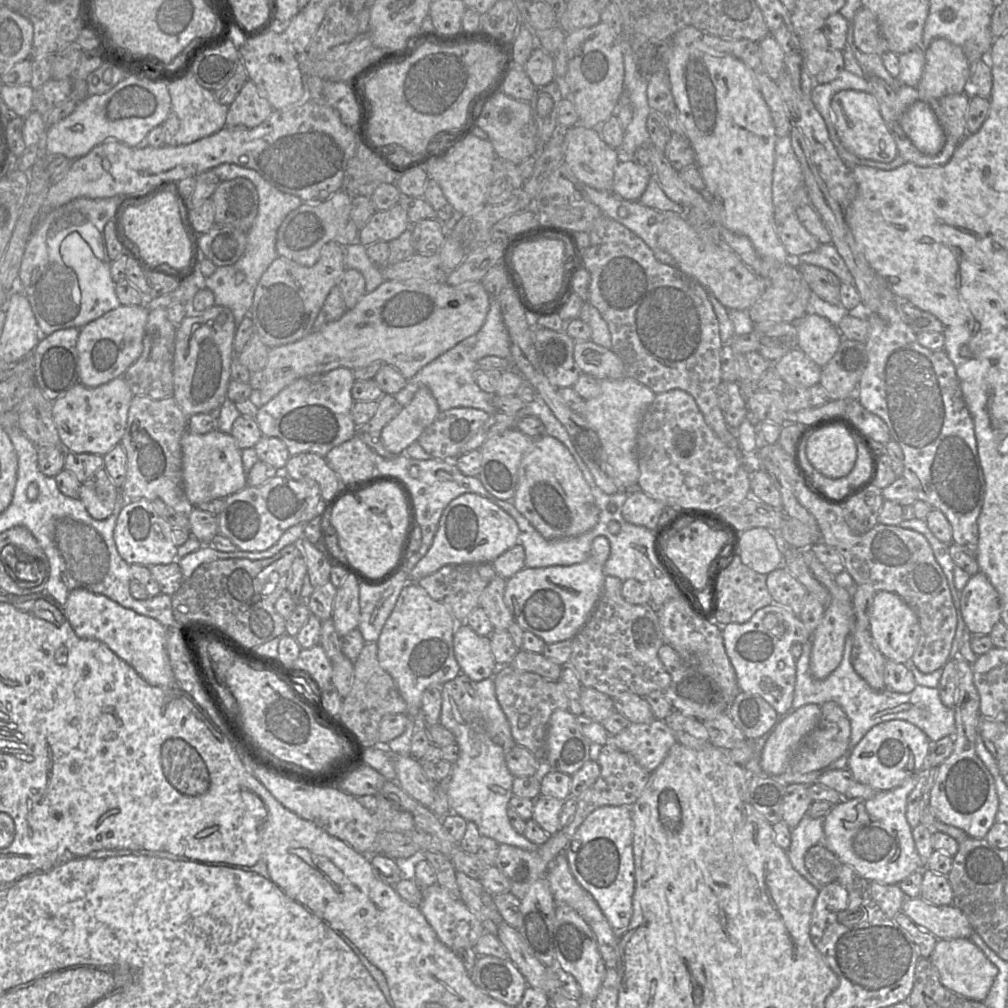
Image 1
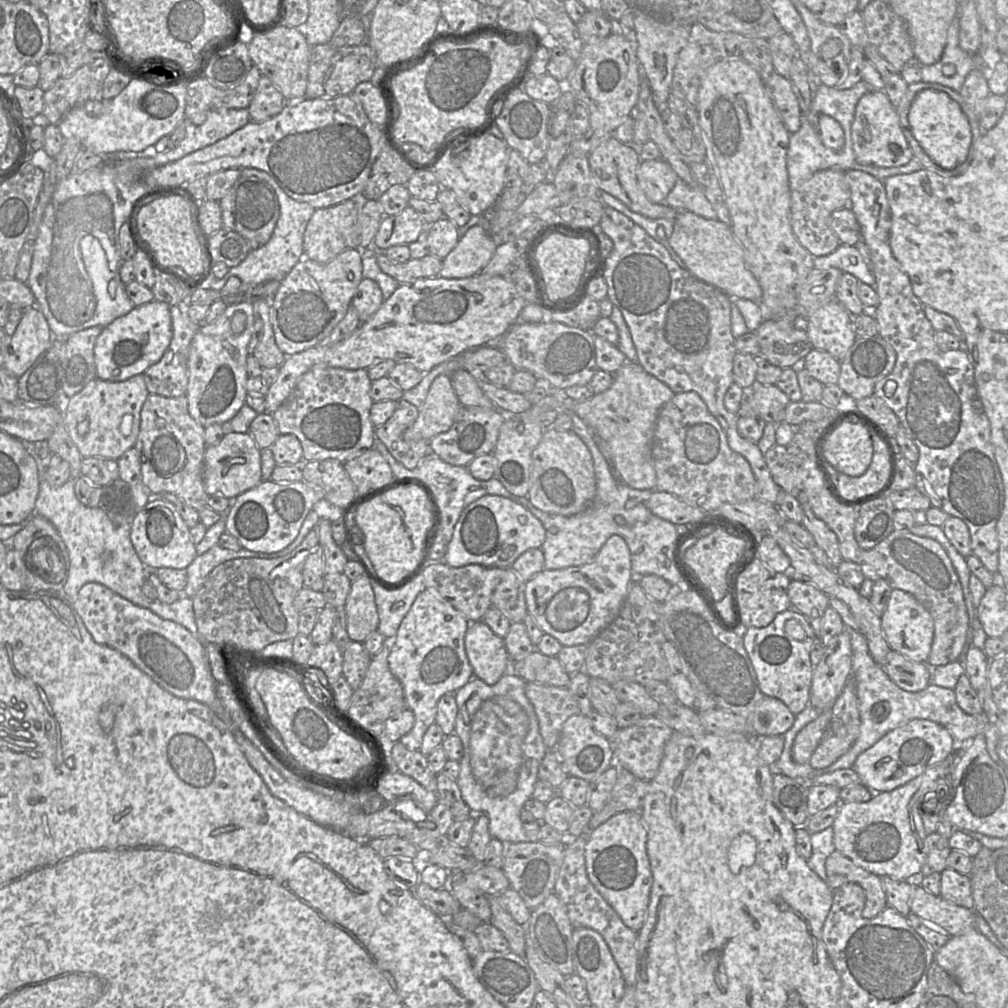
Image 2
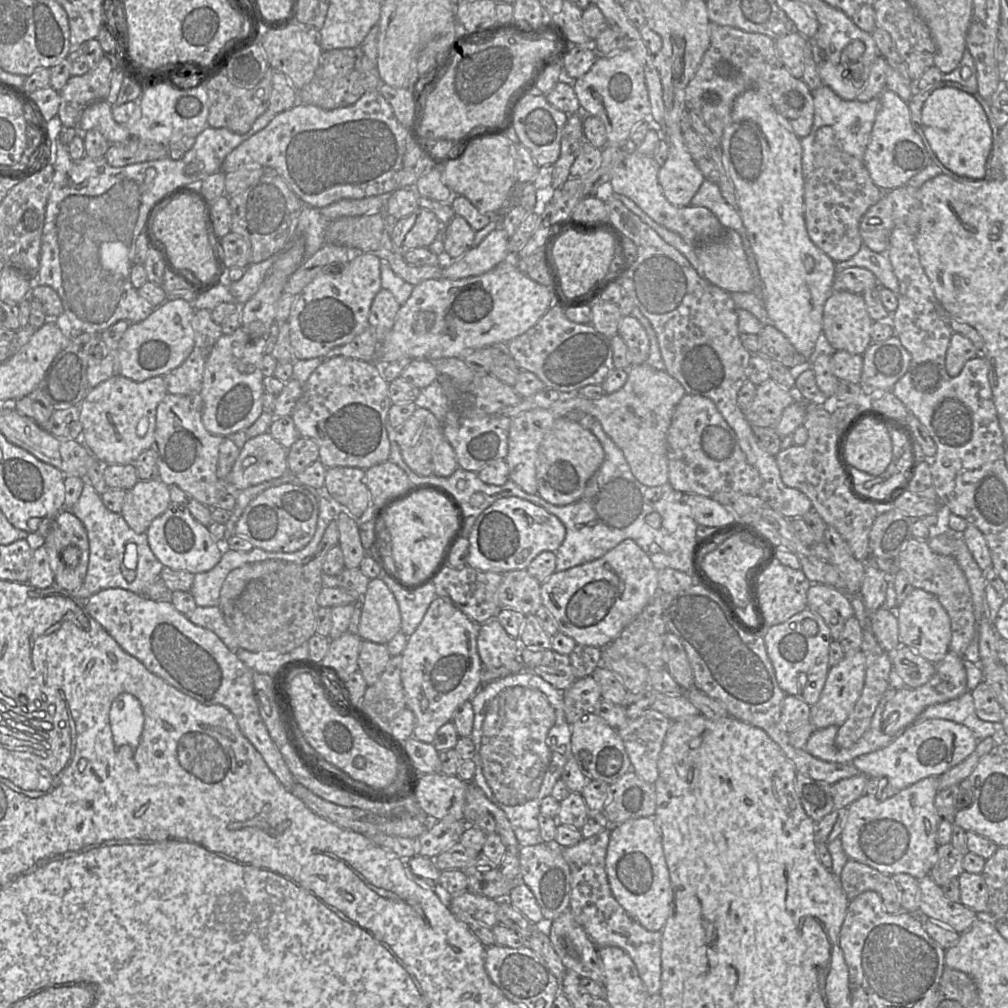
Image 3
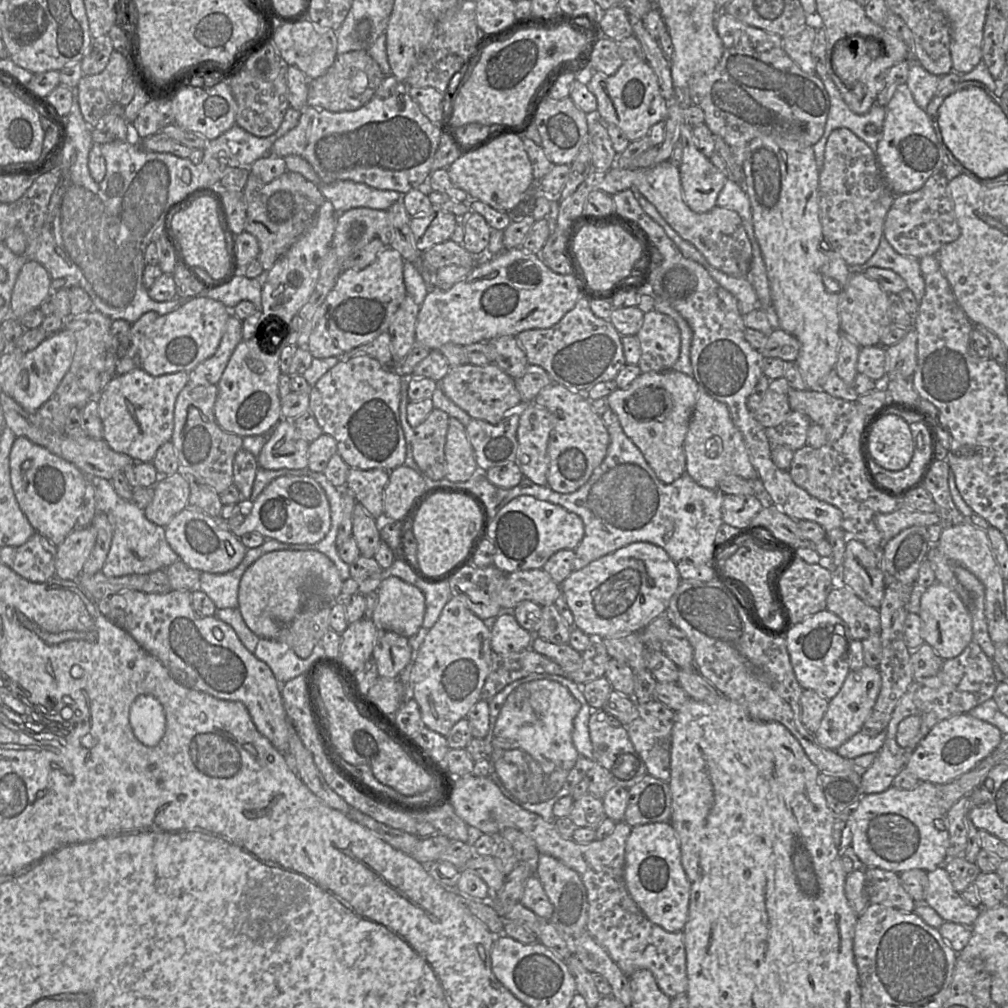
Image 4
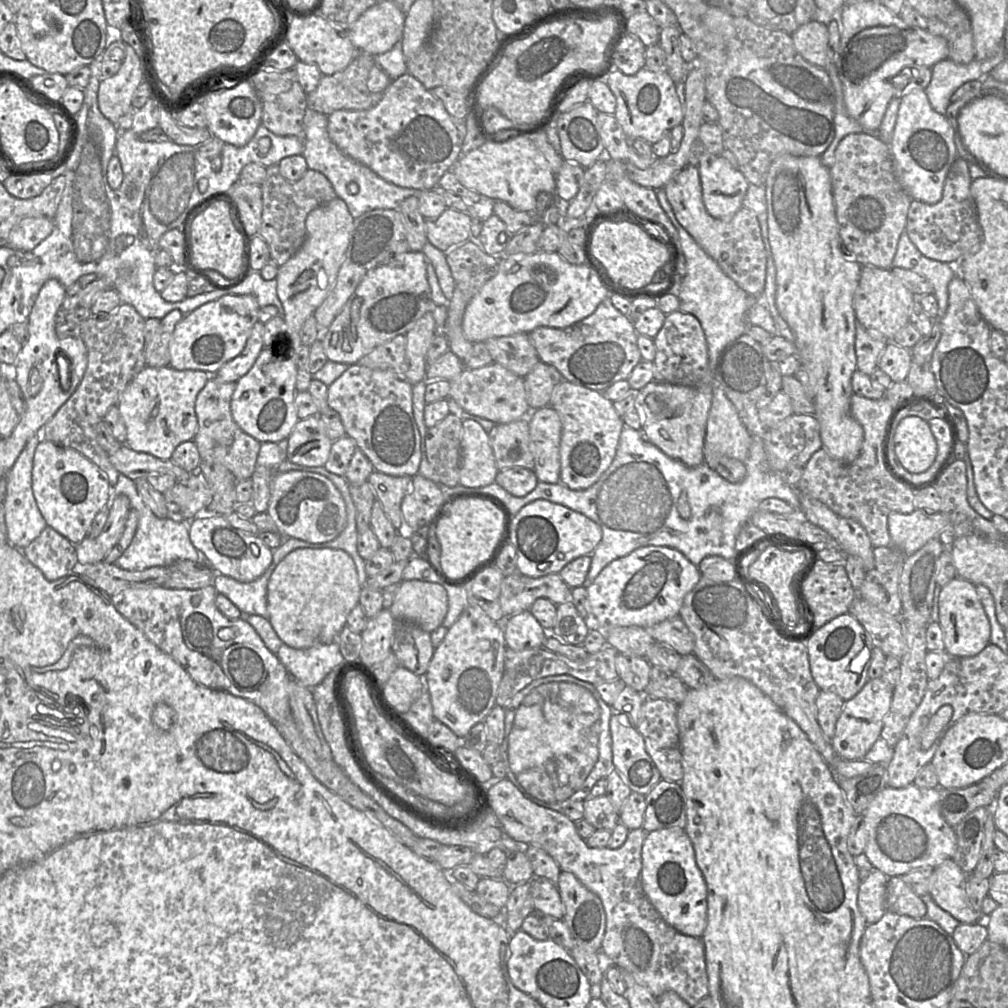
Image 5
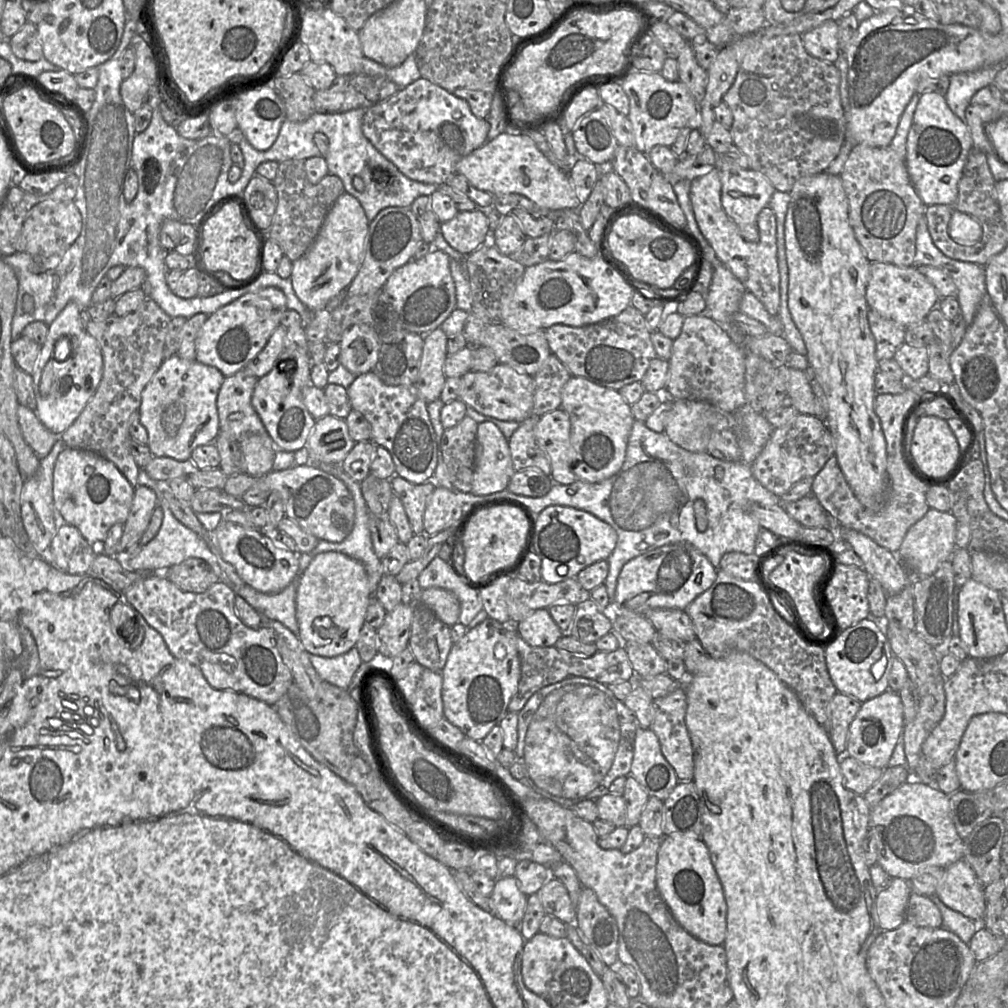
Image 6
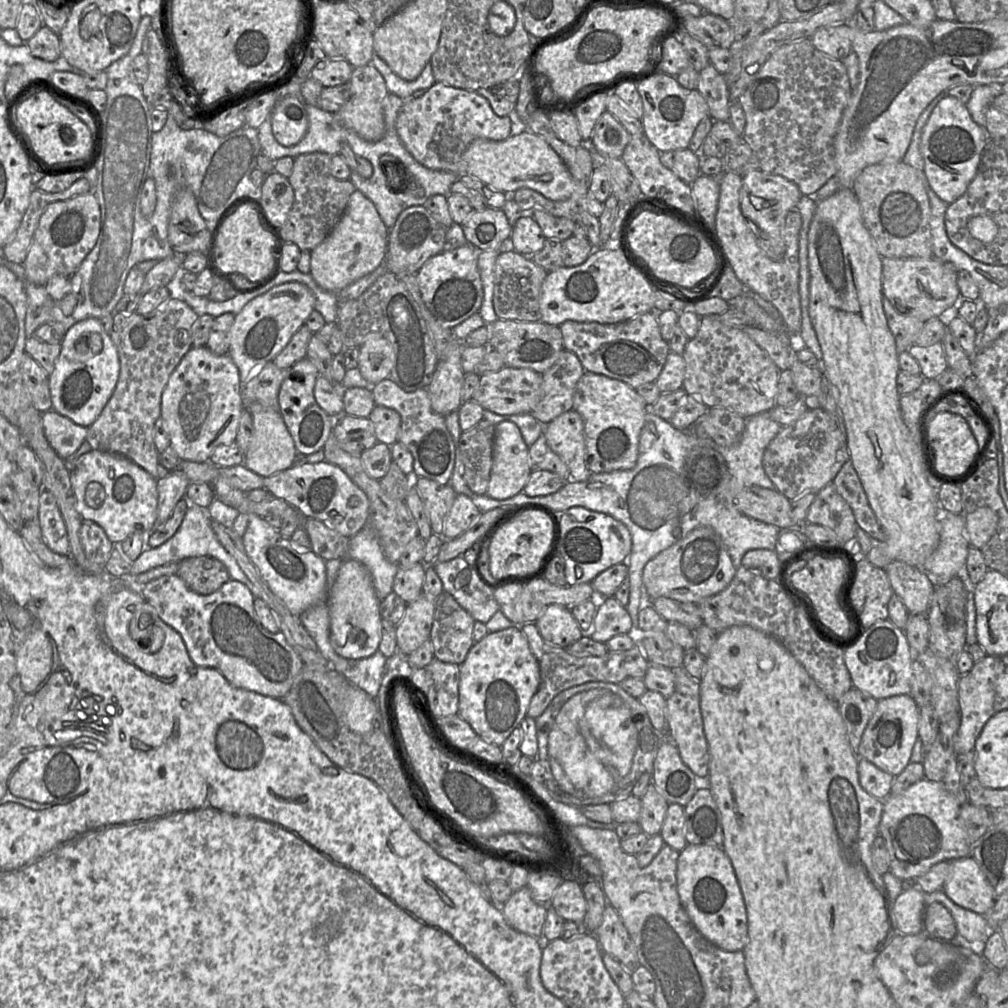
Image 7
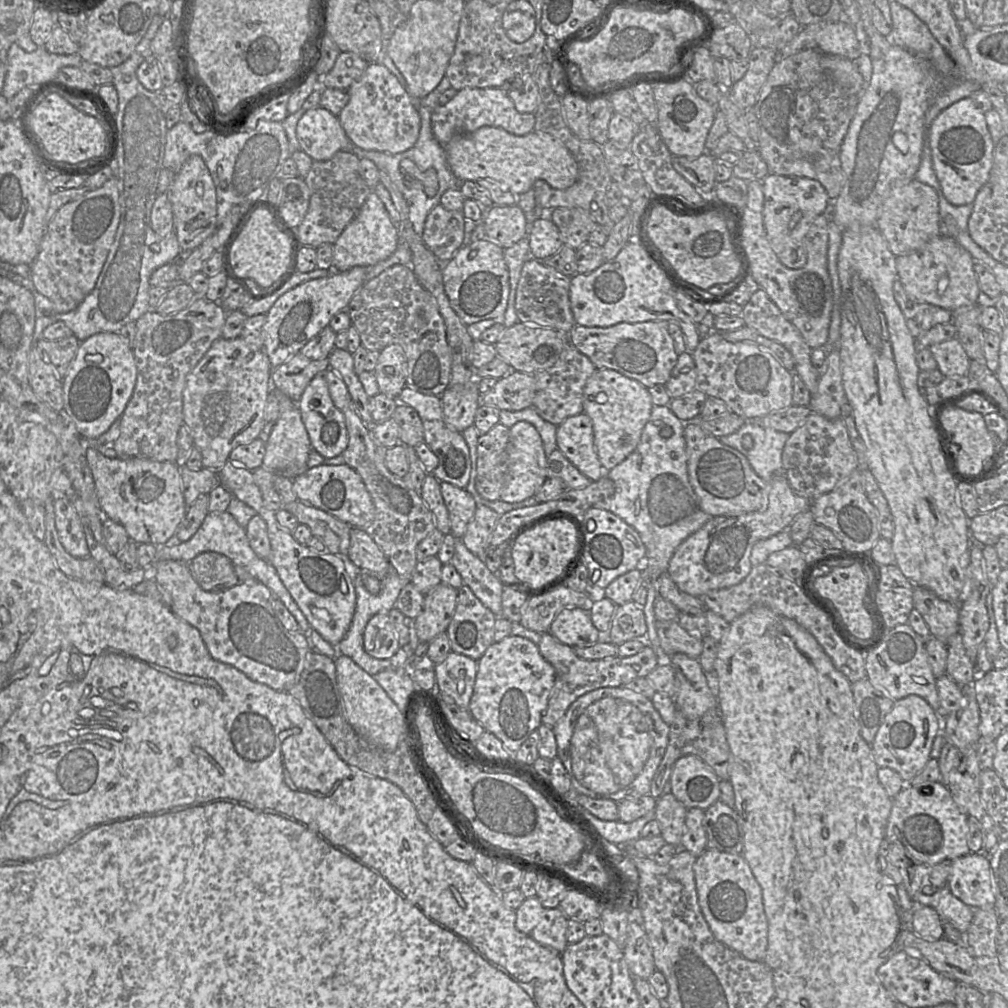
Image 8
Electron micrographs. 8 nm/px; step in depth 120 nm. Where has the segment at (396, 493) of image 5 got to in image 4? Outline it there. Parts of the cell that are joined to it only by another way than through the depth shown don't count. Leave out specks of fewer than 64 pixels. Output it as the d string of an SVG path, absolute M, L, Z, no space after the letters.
M350 469L345 487L350 490L358 504L376 519L377 527L387 520L383 514L383 492L389 480L389 471L383 469Z

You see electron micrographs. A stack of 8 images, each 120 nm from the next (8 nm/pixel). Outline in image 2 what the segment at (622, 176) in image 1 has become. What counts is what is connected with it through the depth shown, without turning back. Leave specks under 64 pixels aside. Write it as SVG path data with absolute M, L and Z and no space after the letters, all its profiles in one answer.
M658 159L640 163L637 169L637 181L651 202L661 204L679 181L679 177L669 163Z

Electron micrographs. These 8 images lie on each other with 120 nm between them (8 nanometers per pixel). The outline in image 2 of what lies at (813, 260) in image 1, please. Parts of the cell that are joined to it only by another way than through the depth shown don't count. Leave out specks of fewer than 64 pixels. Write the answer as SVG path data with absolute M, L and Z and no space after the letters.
M842 244L826 256L815 257L813 265L814 269L837 268L856 277L861 283L875 286L875 278L868 262L854 246Z

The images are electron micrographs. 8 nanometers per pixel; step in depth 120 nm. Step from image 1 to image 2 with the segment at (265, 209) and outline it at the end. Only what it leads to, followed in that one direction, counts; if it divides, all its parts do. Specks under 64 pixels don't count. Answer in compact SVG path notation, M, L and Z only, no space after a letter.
M240 168L241 176L256 176L269 182L277 195L280 205L280 217L271 238L263 246L250 250L247 257L237 266L230 268L221 279L214 281L209 289L221 293L226 304L254 302L258 299L271 299L280 285L280 280L300 262L303 257L303 238L307 224L315 208L306 202L300 202L281 190L265 171L255 168Z

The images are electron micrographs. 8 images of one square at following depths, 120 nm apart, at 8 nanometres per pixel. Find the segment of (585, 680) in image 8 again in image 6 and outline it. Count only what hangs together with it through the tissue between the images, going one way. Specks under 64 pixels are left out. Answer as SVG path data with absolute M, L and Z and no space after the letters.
M518 636L518 652L521 666L520 679L517 690L509 703L509 712L518 713L537 691L570 677L589 678L603 684L610 684L618 680L636 679L636 674L623 646L614 651L598 650L593 655L577 655L555 646L531 646Z

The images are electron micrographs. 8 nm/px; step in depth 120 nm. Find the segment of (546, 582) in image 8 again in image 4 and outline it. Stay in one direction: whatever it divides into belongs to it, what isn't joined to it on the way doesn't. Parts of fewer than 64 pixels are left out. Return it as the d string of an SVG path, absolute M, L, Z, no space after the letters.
M435 493L420 507L410 523L417 549L417 566L427 575L447 575L473 557L490 520L477 499L458 493Z

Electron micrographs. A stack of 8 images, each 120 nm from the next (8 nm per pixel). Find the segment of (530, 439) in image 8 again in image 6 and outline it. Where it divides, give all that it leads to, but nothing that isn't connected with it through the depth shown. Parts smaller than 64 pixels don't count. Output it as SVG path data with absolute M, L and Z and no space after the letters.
M478 423L472 493L484 496L501 492L515 472L508 438L495 424Z

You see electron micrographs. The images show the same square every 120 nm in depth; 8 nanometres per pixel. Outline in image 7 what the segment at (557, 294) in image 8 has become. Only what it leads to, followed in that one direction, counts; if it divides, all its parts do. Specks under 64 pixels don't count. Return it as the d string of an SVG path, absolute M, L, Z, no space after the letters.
M515 251L500 252L494 267L494 289L492 304L500 320L520 322L541 322L540 294L542 284L548 274L524 255Z

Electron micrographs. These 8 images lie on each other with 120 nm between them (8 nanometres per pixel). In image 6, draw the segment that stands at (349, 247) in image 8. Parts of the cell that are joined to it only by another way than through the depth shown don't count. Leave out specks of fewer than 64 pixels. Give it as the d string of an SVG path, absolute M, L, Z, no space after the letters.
M344 192L330 208L310 248L293 261L290 276L293 290L310 310L326 309L329 301L343 293L355 278L364 258L369 223L361 203Z

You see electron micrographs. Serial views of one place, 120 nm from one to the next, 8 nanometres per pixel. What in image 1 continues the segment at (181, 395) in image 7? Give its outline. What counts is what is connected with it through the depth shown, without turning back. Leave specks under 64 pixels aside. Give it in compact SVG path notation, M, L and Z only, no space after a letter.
M120 377L95 387L80 384L52 401L52 417L63 448L73 453L106 455L120 444L134 396Z

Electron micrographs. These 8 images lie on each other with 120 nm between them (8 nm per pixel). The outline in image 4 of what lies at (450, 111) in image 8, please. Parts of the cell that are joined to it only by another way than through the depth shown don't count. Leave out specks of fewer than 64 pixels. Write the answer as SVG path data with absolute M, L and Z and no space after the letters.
M386 75L372 99L357 110L330 112L306 106L300 112L297 125L273 143L269 155L304 158L325 184L351 180L402 194L413 189L430 193L427 181L441 135L453 131L432 123L409 95L408 85L393 75Z

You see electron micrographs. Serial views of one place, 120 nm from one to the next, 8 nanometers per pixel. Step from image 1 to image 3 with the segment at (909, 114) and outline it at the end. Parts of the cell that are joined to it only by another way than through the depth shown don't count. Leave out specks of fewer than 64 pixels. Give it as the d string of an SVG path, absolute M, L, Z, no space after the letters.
M954 87L938 88L923 104L921 125L930 157L937 166L971 180L986 176L986 163L997 130L990 100L983 99L977 92L970 94Z

